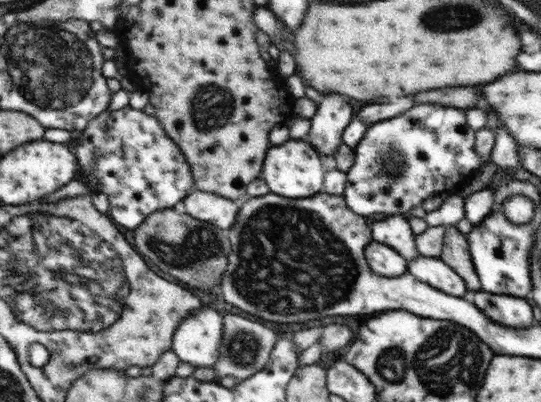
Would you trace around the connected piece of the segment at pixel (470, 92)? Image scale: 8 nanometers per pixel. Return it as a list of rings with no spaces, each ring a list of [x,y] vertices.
[[[444,87],[432,91],[420,91],[414,95],[414,103],[438,103],[438,105],[457,106],[458,109],[476,107],[476,87]]]

